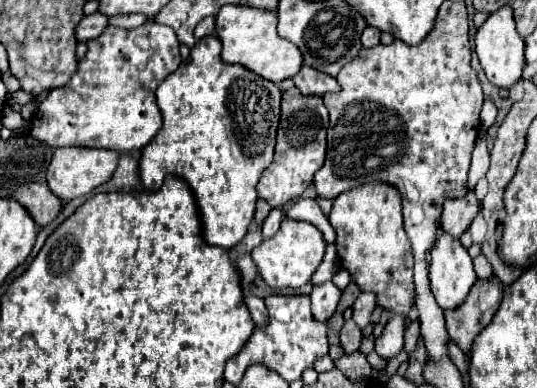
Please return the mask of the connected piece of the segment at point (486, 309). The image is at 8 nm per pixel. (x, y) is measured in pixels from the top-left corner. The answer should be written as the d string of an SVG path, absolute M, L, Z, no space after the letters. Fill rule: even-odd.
M489 278L483 282L477 282L473 286L473 292L469 292L465 306L457 312L445 312L447 332L449 338L467 354L471 350L471 344L475 336L491 322L493 314L499 308L503 296L501 284L497 280Z

